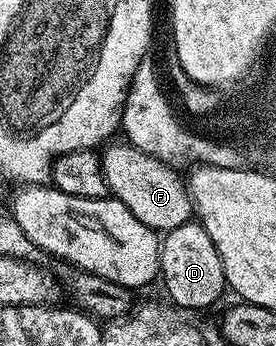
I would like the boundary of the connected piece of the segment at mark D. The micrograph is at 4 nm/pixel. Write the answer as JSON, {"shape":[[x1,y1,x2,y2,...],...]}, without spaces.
{"shape":[[190,220,170,231,166,238,161,246,160,273,163,278,165,274,165,286,174,304,185,310,205,310,215,305,227,294,227,283,221,257,205,227]]}

